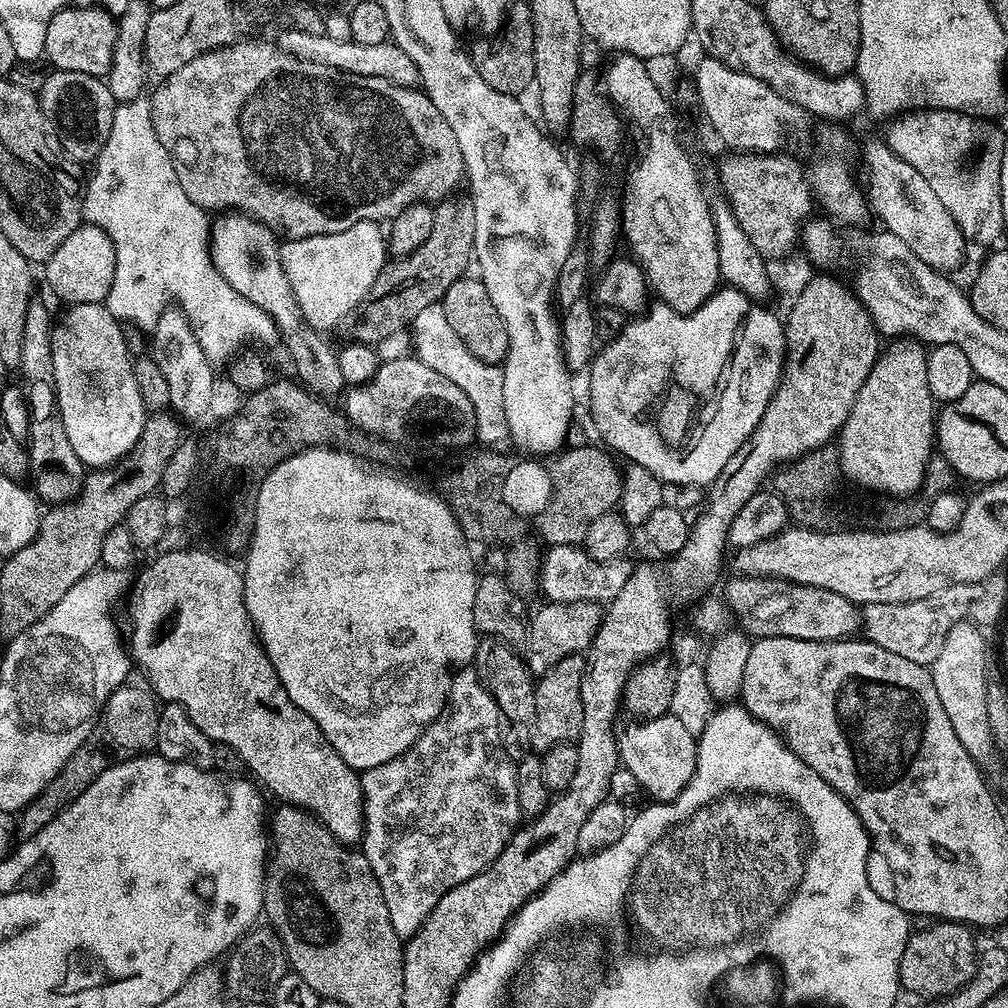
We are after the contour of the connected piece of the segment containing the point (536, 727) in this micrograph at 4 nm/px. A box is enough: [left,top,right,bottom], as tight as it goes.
[529,654,587,754]

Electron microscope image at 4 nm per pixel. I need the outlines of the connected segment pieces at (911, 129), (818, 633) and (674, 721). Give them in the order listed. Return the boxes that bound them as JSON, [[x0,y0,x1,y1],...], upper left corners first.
[[884,109,1006,244],[722,578,861,642],[616,714,697,802]]

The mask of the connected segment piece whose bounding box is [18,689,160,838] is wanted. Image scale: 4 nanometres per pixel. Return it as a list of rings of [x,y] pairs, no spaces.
[[[114,689],[86,742],[82,742],[78,750],[74,750],[66,766],[46,785],[44,793],[22,809],[18,820],[19,835],[24,838],[33,836],[50,822],[54,822],[54,818],[63,808],[70,806],[70,802],[80,797],[113,764],[121,764],[133,760],[136,756],[151,753],[156,747],[159,717],[160,708],[154,694],[147,694],[139,689],[124,689],[123,692]]]

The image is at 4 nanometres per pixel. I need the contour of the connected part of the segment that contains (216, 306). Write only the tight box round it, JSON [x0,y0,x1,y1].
[83,99,277,362]

